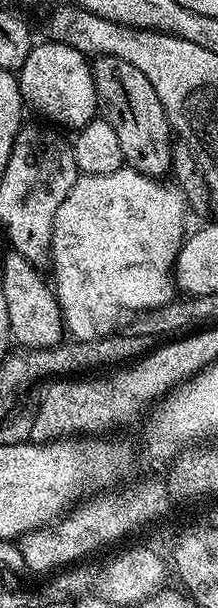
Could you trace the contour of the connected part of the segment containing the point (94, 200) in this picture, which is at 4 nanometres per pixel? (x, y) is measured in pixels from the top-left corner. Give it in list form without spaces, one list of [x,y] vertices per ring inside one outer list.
[[[123,166],[112,174],[79,175],[72,190],[68,190],[68,198],[60,202],[50,239],[48,264],[54,267],[52,287],[58,305],[62,307],[64,328],[73,339],[90,340],[110,336],[119,331],[118,323],[122,319],[125,321],[135,314],[149,312],[175,299],[176,285],[172,279],[172,269],[187,231],[188,207],[181,189],[170,182],[162,183],[166,182]]]

